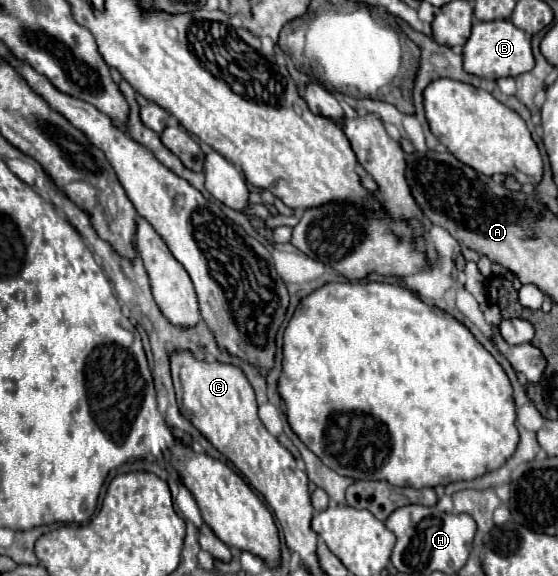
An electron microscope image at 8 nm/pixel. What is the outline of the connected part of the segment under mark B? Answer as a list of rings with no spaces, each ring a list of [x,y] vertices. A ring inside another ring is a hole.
[[[493,21],[493,23],[475,23],[471,37],[463,45],[463,67],[467,73],[483,79],[501,79],[517,77],[531,71],[535,65],[531,53],[531,41],[525,31],[515,27],[511,21]]]

